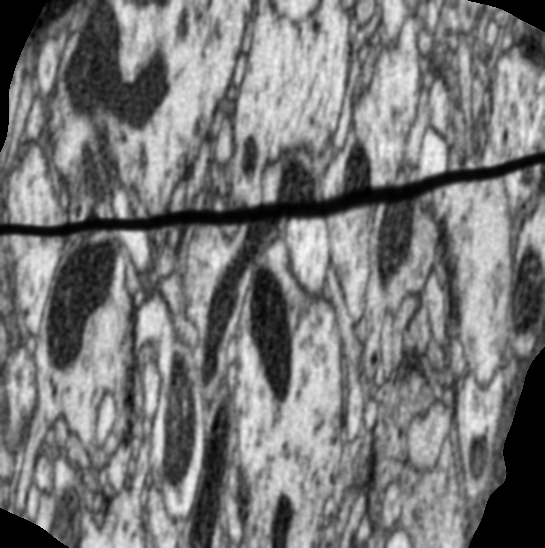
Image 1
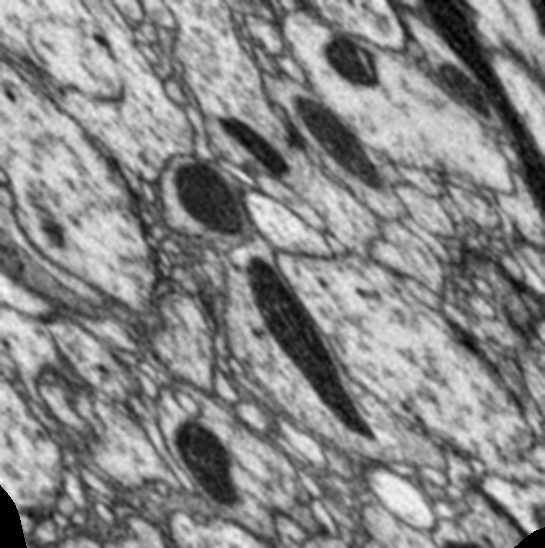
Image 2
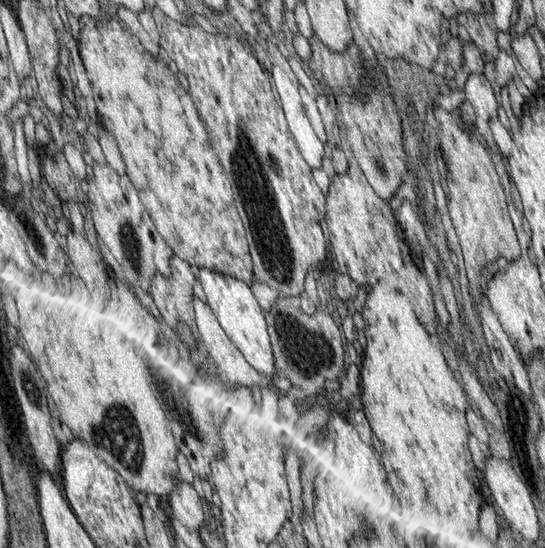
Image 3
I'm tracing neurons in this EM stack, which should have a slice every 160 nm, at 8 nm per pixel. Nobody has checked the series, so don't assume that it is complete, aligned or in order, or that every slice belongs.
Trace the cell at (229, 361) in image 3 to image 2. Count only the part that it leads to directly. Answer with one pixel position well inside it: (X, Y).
(271, 188)

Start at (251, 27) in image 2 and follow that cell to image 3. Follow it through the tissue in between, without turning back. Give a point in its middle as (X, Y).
(186, 503)

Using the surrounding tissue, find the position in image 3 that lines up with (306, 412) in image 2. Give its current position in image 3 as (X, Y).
(285, 129)

